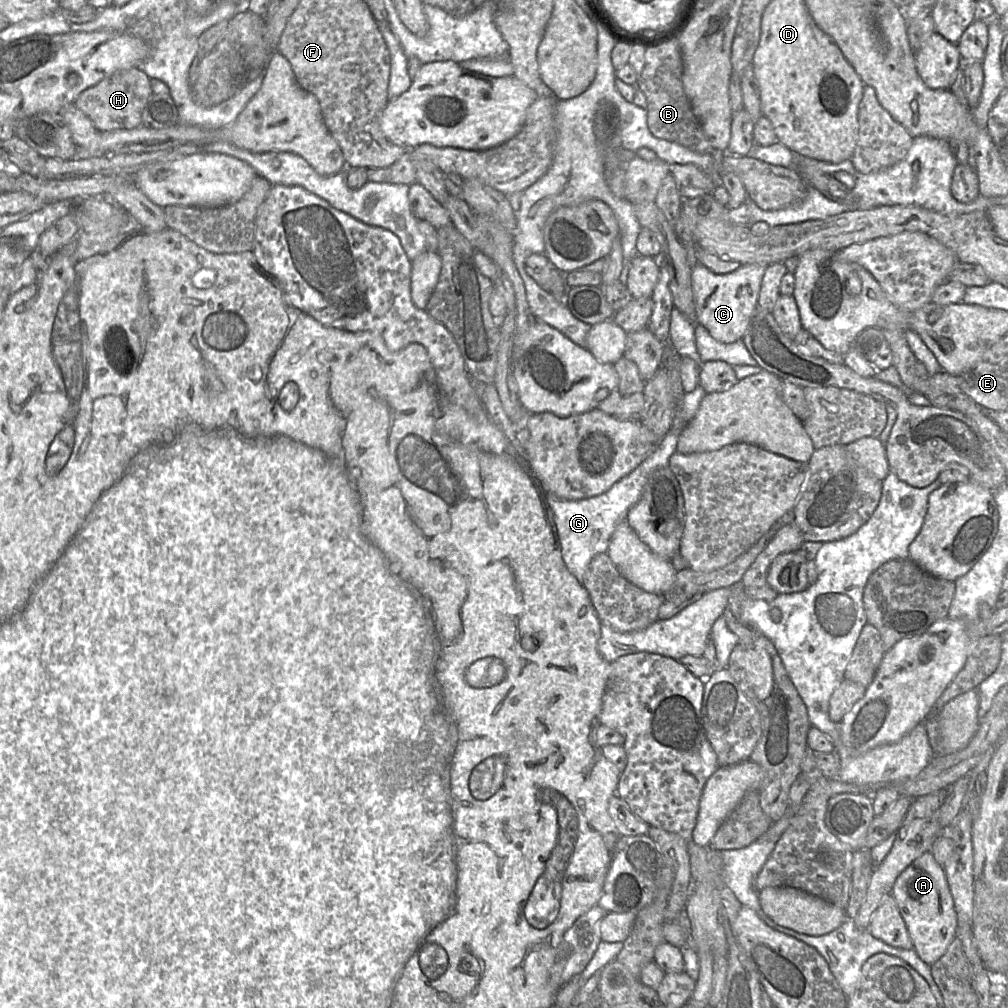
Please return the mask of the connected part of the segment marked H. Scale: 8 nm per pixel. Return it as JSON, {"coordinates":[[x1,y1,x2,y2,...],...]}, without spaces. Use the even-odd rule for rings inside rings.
{"coordinates":[[135,67,119,70,84,90,74,105,90,118,98,131,133,129,142,125,142,112,152,94,150,78]]}

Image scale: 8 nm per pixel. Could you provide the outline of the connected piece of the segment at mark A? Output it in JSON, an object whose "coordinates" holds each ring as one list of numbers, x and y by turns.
{"coordinates":[[926,852,902,871,890,894,906,924,913,949,925,963,934,964,957,935,957,914,944,867,937,863,931,852]]}

